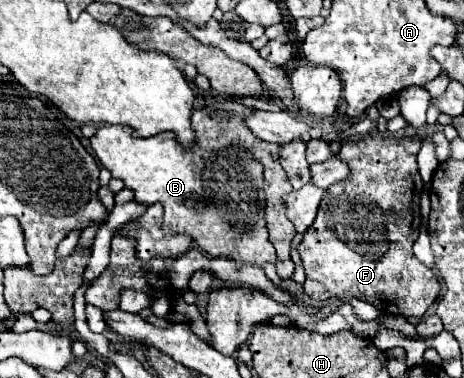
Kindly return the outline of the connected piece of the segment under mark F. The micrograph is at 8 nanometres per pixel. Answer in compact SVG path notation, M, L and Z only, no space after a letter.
M370 134L364 136L360 140L354 142L346 142L340 148L340 158L346 160L350 164L350 178L344 182L338 182L334 186L328 188L328 194L322 198L322 204L318 208L316 220L312 222L312 226L304 232L302 242L298 244L298 254L302 258L304 270L306 270L306 282L304 282L304 292L314 298L314 300L344 300L344 298L358 298L364 300L372 306L376 306L382 314L400 314L404 318L422 318L424 312L430 308L430 304L438 298L440 292L440 284L434 276L434 272L430 268L426 268L422 262L418 262L418 258L412 252L412 244L418 238L418 230L420 230L420 196L422 196L422 178L418 174L418 166L416 166L416 152L420 148L420 138L394 138L394 136L380 136L380 134Z

